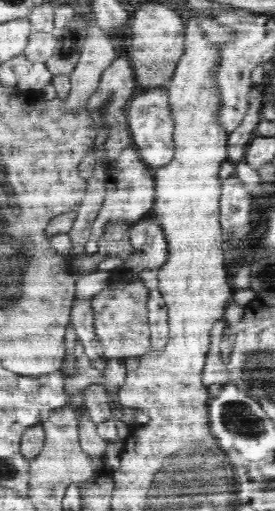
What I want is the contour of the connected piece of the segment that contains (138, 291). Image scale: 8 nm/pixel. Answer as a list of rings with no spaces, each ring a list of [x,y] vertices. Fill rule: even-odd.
[[[125,272],[120,274],[121,277],[116,282],[111,282],[105,286],[105,290],[101,290],[92,300],[92,309],[95,310],[95,328],[97,328],[97,337],[103,345],[103,354],[108,359],[131,358],[131,356],[143,356],[151,351],[151,339],[149,328],[147,328],[147,298],[150,291],[143,285],[143,281],[125,281],[122,278]]]

